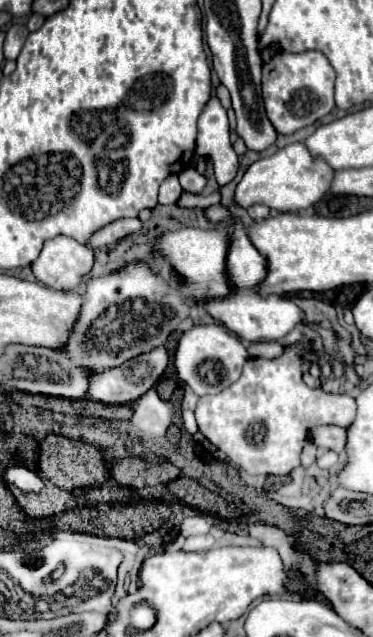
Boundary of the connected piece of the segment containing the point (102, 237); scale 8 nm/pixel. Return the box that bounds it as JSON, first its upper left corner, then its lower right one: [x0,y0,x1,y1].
[89,219,141,247]

